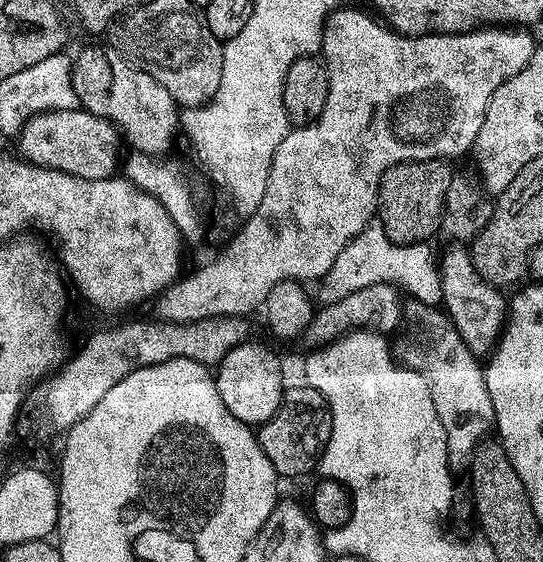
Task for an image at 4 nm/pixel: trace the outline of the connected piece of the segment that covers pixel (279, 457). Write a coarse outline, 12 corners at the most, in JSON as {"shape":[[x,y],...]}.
{"shape":[[287,386],[256,431],[283,480],[317,468],[332,429],[315,387]]}

